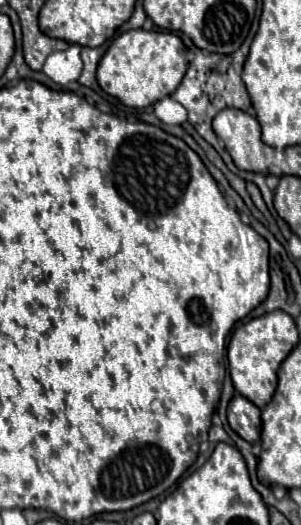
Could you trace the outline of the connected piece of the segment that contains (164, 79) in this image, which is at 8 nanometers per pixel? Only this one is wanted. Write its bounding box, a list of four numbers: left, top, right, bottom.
[97,29,187,109]

